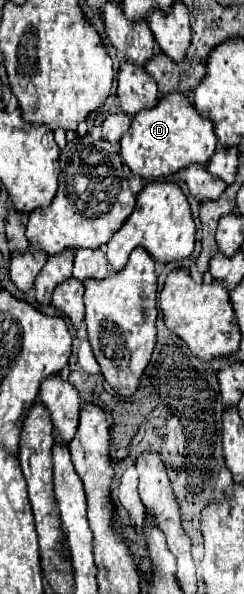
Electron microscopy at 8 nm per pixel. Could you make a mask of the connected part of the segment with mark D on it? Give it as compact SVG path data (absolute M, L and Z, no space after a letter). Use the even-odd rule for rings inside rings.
M171 91L169 95L159 97L159 101L153 107L141 109L137 115L133 115L133 123L131 123L129 131L123 133L123 137L121 137L119 151L121 151L121 157L125 159L125 165L133 173L141 175L147 181L153 181L153 179L165 179L167 175L185 169L189 163L207 163L209 155L213 155L213 151L215 151L215 145L217 145L217 137L213 131L213 121L203 117L195 109L195 105L187 99L187 95Z

